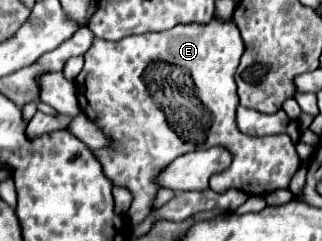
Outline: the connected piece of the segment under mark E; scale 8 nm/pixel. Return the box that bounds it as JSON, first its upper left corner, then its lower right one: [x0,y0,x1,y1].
[76,18,300,224]

